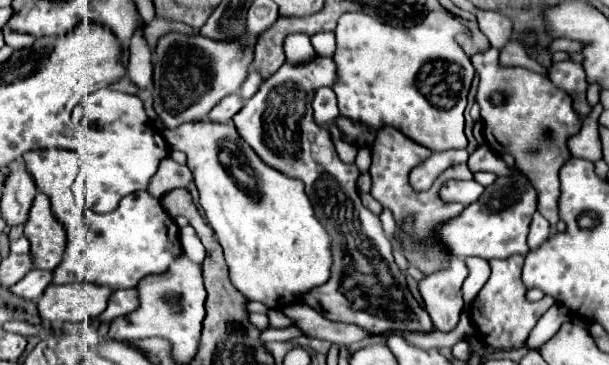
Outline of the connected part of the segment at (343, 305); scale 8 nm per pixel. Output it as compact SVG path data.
M315 54L313 60L303 64L285 62L261 84L259 92L247 100L247 106L243 106L233 122L241 138L265 164L291 178L303 180L315 214L333 238L331 250L335 260L331 280L313 288L303 296L303 302L327 320L357 324L371 334L381 334L385 330L431 332L431 318L409 292L405 274L393 260L391 242L383 234L379 216L361 204L357 192L359 168L339 160L331 134L321 134L321 126L313 120L311 100L315 90L331 87L336 77L336 64L330 57Z

